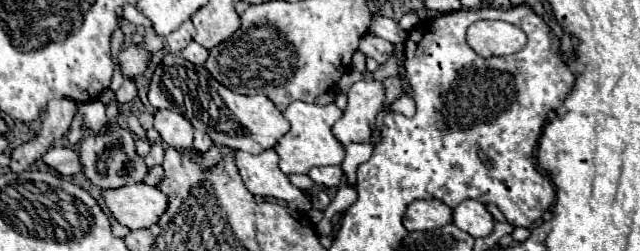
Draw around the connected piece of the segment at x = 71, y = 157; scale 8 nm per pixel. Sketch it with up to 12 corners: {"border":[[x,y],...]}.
{"border":[[51,147],[43,163],[63,177],[81,171],[79,155],[67,147]]}

